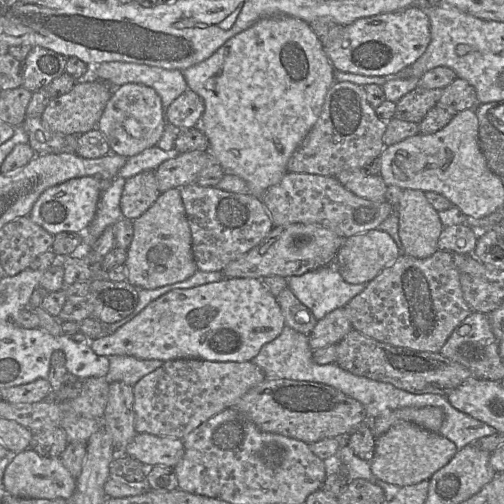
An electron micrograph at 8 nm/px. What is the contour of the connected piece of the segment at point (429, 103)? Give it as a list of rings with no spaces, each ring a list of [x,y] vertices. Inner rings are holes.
[[[417,86],[396,102],[395,117],[420,123],[428,111],[438,104],[443,89],[426,89]]]

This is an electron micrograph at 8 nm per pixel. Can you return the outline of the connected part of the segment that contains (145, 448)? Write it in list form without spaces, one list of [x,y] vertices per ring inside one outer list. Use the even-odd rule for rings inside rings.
[[[137,433],[127,445],[125,455],[147,467],[160,465],[174,468],[184,455],[184,446],[180,439]]]

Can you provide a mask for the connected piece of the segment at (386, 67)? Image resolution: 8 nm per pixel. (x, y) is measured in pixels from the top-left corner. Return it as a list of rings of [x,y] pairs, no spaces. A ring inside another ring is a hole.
[[[417,6],[357,19],[344,27],[340,36],[324,48],[334,69],[366,76],[396,74],[413,64],[431,39],[430,21]]]

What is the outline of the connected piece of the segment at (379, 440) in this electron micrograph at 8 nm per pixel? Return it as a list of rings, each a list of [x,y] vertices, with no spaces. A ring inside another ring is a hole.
[[[401,422],[376,438],[374,453],[369,462],[375,477],[403,487],[429,480],[436,471],[450,462],[457,451],[457,446],[439,433],[412,423]]]

